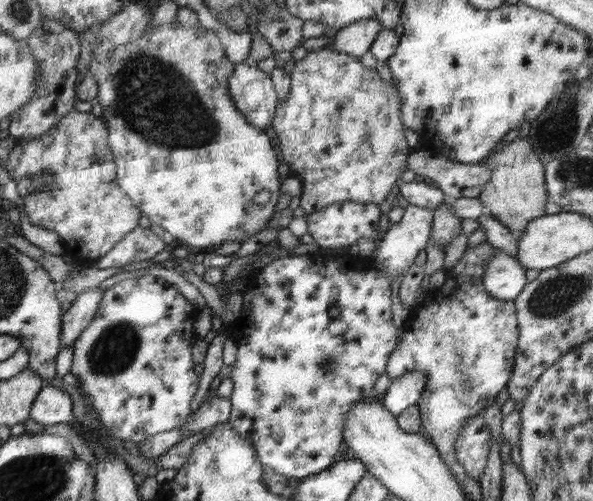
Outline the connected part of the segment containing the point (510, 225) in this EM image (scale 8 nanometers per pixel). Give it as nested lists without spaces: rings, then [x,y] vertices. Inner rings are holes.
[[[519,135],[501,149],[496,147],[482,162],[490,169],[490,180],[478,198],[487,213],[517,236],[533,219],[546,215],[545,205],[550,199],[545,183],[545,164],[527,136]]]

